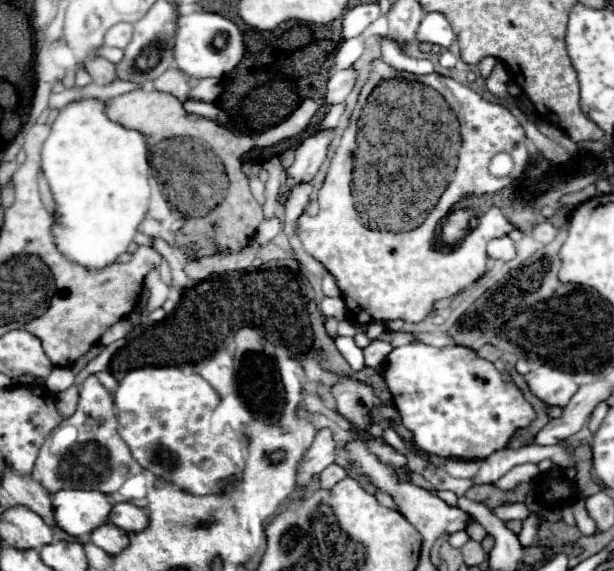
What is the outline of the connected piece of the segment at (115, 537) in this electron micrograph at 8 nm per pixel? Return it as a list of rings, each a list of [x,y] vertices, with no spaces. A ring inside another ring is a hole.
[[[105,523],[99,525],[97,529],[93,529],[93,533],[89,533],[89,541],[93,541],[97,547],[101,547],[103,551],[115,555],[121,549],[125,549],[129,545],[129,537],[123,529],[117,529],[113,523]]]

